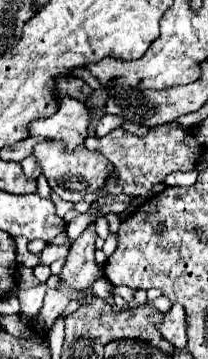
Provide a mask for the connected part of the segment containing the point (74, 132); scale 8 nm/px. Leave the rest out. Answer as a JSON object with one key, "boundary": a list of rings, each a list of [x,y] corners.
{"boundary":[[[60,95],[56,113],[52,117],[46,117],[46,119],[40,119],[40,121],[32,121],[30,135],[44,137],[44,139],[50,139],[50,141],[60,141],[60,143],[66,145],[68,151],[74,151],[74,147],[82,145],[84,139],[88,137],[88,133],[86,133],[88,123],[90,123],[90,117],[88,117],[88,111],[86,111],[84,103],[80,103],[78,99],[72,99],[68,95]]]}

